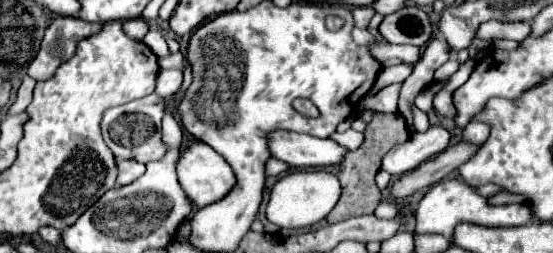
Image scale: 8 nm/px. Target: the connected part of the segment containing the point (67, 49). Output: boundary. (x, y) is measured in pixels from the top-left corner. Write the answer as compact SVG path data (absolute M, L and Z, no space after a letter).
M56 16L46 28L38 56L28 66L28 74L34 80L48 80L60 64L72 58L78 40L94 36L102 30L102 24L88 24L80 18Z

